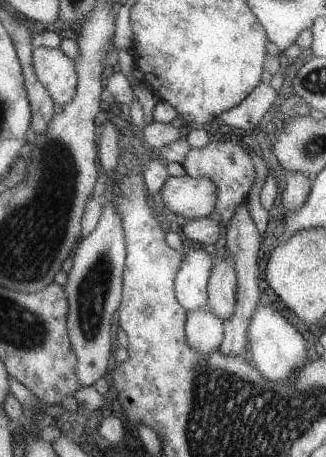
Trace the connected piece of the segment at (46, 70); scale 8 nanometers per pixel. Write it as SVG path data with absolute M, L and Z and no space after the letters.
M40 46L33 49L32 69L40 85L54 103L59 105L72 101L76 87L74 61L57 48Z

